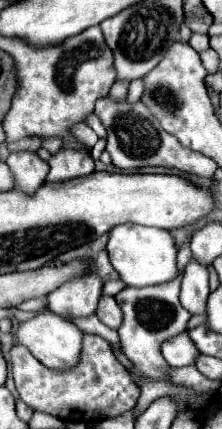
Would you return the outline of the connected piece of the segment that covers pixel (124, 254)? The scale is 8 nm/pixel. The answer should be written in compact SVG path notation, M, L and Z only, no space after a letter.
M122 224L110 230L110 240L106 248L114 270L120 274L126 286L166 284L168 280L174 280L176 276L180 276L180 270L176 266L176 244L168 230Z

